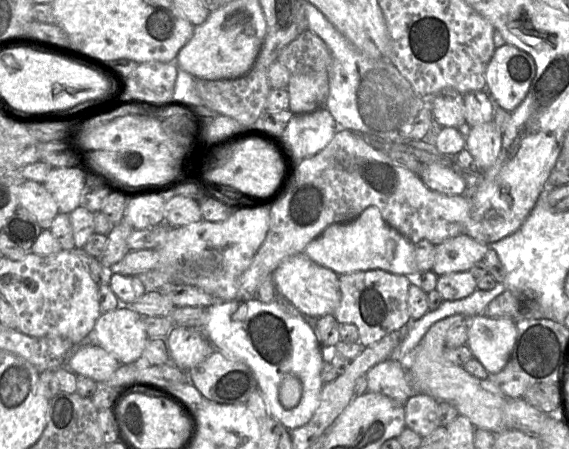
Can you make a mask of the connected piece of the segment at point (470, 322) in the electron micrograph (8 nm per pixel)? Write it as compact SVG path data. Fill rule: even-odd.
M479 314L466 319L472 354L490 375L503 370L508 363L517 339L516 323L510 318L488 317Z

